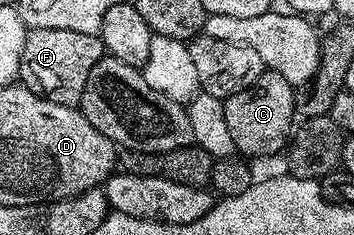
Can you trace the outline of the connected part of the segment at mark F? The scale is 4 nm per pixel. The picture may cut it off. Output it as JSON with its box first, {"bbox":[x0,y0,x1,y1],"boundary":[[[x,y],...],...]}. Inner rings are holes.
{"bbox":[18,28,104,107],"boundary":[[[40,28],[26,35],[23,55],[20,56],[18,78],[21,85],[56,104],[77,107],[82,101],[88,72],[104,57],[104,47],[98,34],[68,32],[68,28]]]}

